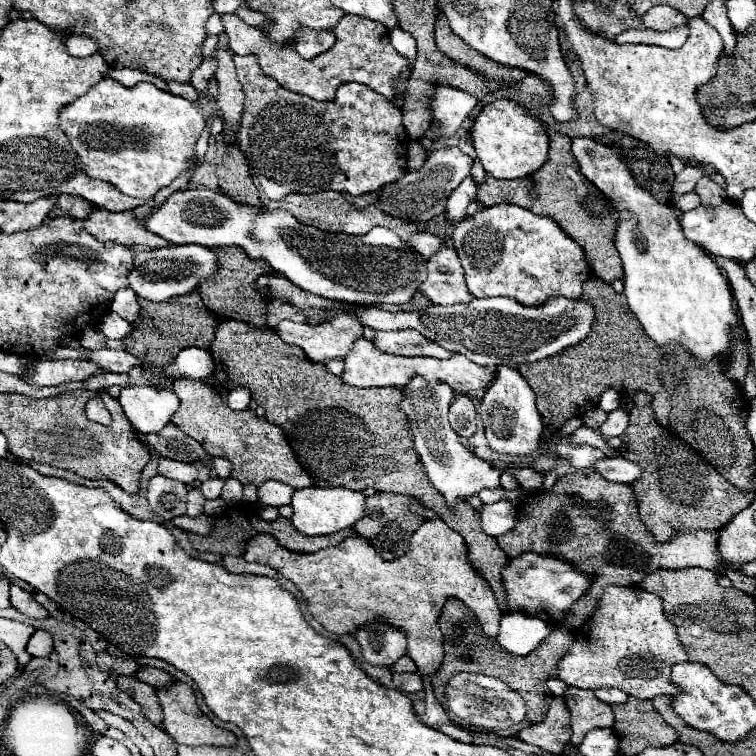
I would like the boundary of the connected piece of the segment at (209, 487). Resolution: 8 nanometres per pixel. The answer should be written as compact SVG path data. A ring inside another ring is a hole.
M214 477L214 479L208 479L202 483L200 491L204 493L206 499L218 499L222 495L222 487L224 487L224 479L220 477Z

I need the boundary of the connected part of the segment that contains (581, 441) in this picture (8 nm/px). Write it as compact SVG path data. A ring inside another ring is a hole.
M582 425L582 427L578 427L578 429L570 435L570 445L592 445L592 447L604 451L604 447L606 447L608 443L604 441L604 437L602 437L596 429L590 429L590 427Z

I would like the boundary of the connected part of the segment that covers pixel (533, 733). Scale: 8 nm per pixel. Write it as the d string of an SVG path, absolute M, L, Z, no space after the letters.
M554 697L548 707L548 715L542 723L530 725L520 731L518 739L538 745L550 753L562 753L564 745L572 739L572 725L568 721L568 709L562 697Z

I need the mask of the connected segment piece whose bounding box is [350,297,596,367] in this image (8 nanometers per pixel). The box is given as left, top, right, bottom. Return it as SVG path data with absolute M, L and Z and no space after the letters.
M488 297L488 299L472 299L468 303L456 303L456 305L448 305L448 307L430 305L426 309L406 311L406 313L392 313L392 311L374 309L374 307L366 307L366 309L362 307L362 309L356 309L356 313L354 311L350 311L350 313L356 315L362 325L368 325L376 331L416 329L420 335L436 341L440 347L444 347L452 353L462 353L470 361L474 361L476 365L482 365L482 367L500 367L500 365L516 367L526 361L540 361L544 357L552 357L552 355L560 353L562 349L568 349L568 347L584 341L584 337L592 329L594 317L596 317L596 313L592 313L592 307L588 305L588 301L584 301L584 299L568 301L566 297L552 297L544 305L538 305L538 307L518 305L518 301L512 301L508 297Z

